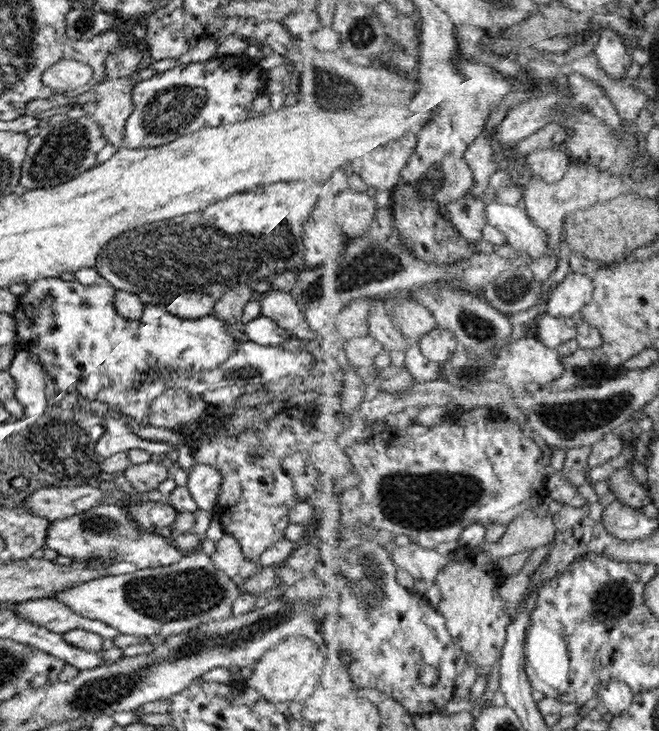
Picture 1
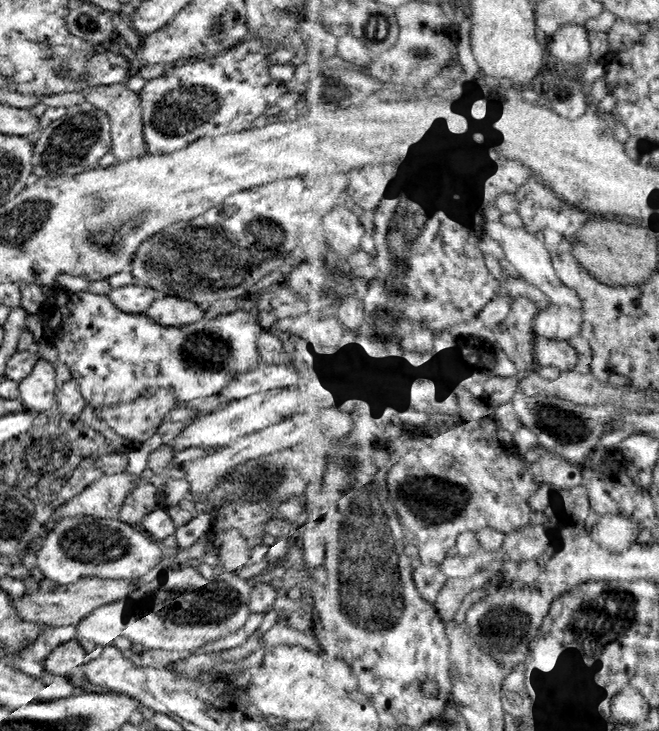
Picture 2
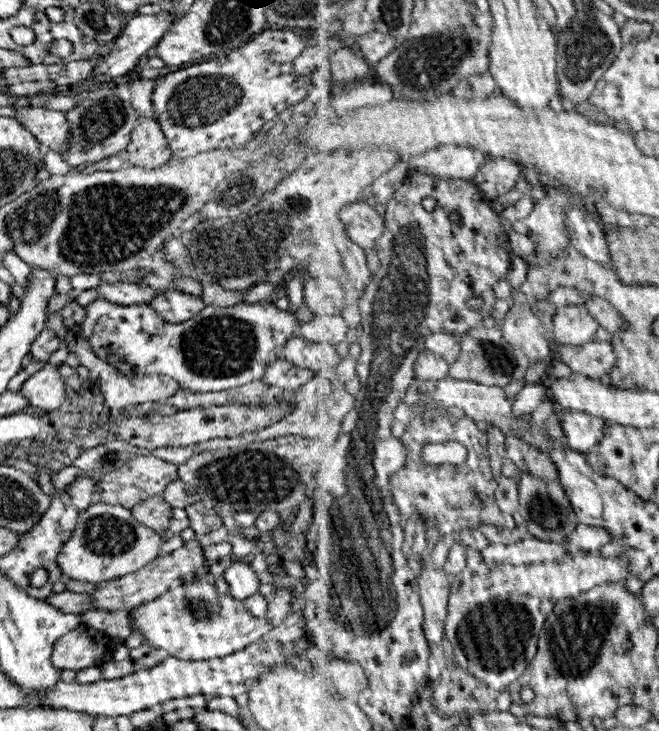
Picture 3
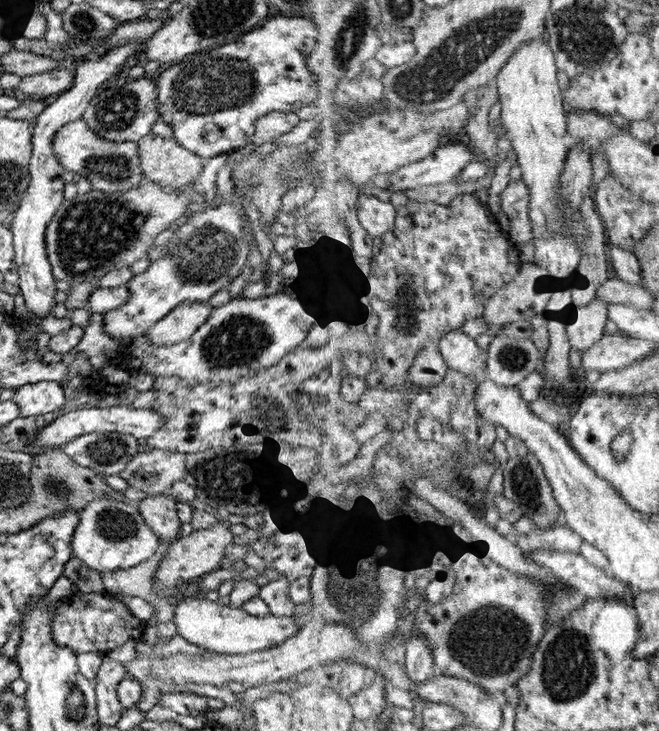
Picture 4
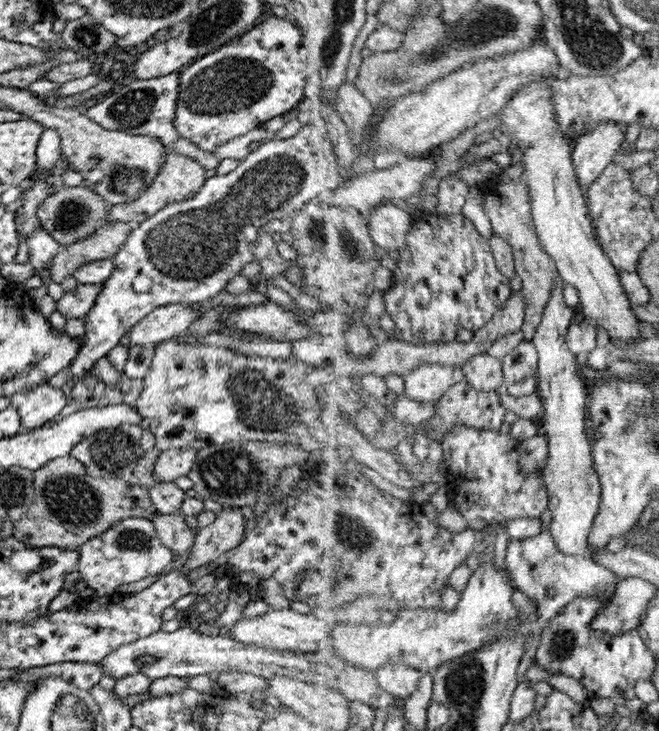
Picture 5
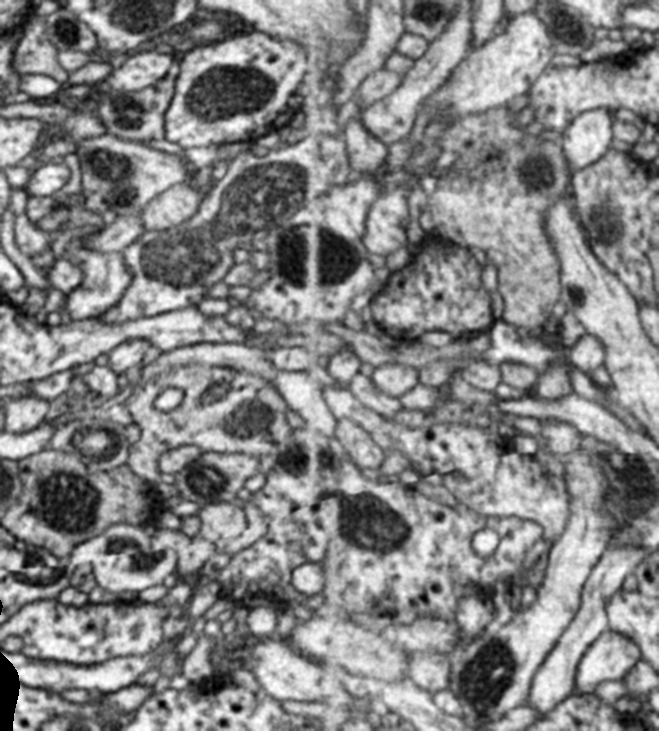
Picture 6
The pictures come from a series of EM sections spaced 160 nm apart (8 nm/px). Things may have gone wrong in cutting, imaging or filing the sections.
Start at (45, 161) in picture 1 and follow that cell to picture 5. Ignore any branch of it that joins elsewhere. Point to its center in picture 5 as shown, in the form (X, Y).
(143, 108)

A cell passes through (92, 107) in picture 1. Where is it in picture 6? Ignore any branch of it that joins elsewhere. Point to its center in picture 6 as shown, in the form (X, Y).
(176, 205)

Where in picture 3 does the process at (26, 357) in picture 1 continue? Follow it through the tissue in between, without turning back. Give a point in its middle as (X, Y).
(44, 390)

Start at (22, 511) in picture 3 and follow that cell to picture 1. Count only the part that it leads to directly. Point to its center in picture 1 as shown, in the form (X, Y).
(23, 532)

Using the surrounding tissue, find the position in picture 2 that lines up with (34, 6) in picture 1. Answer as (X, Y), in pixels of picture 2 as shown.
(36, 0)

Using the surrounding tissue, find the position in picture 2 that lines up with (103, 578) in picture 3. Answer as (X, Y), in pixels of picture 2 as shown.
(94, 583)

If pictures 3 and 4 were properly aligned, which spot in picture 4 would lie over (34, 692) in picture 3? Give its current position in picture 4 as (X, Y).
(44, 668)

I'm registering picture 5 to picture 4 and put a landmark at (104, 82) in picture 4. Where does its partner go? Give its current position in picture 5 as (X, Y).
(111, 88)

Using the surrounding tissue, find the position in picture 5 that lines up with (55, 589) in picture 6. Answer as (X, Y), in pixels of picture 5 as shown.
(50, 586)

